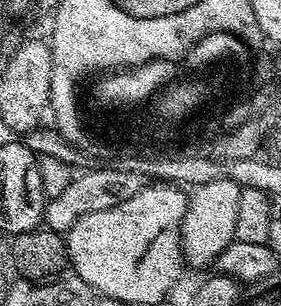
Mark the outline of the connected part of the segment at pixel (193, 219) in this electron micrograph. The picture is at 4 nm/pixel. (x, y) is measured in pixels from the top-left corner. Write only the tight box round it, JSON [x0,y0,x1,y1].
[180,177,241,267]

